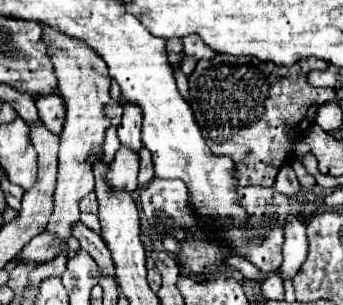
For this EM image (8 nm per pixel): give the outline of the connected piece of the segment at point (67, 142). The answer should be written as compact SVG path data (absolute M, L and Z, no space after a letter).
M45 26L45 42L51 48L51 62L55 66L55 74L59 80L59 94L67 106L67 120L61 132L61 148L59 148L59 176L55 190L55 210L47 224L47 232L61 236L65 242L71 238L71 224L79 220L79 200L93 192L93 164L103 148L105 130L111 126L119 126L123 106L109 96L107 66L99 60L85 44L55 32Z

